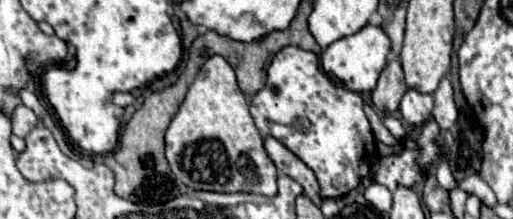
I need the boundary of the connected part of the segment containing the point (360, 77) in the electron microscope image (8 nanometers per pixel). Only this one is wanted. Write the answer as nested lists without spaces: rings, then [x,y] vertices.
[[[366,25],[358,33],[334,41],[322,53],[322,67],[326,73],[336,75],[344,83],[346,89],[356,91],[356,93],[364,93],[364,91],[372,91],[376,87],[378,75],[386,67],[388,53],[390,53],[390,39],[384,33],[384,29],[376,27],[376,25]]]

